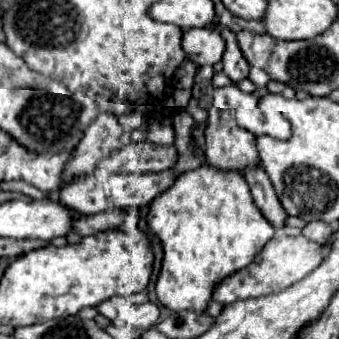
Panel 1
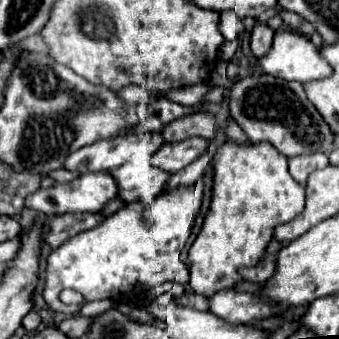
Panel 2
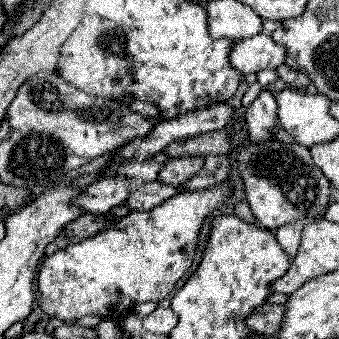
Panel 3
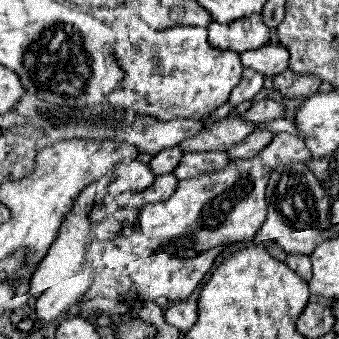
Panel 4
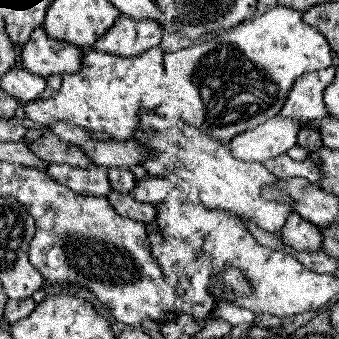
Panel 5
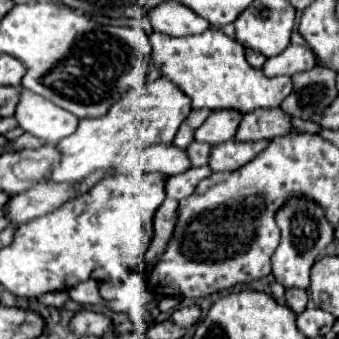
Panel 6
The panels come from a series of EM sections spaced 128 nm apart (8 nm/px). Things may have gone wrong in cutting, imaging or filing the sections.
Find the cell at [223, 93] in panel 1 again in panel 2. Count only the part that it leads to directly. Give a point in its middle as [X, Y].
[292, 57]

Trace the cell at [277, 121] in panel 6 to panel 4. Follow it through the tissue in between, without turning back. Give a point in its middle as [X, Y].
[216, 137]

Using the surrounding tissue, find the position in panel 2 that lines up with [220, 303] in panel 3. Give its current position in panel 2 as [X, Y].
[240, 254]

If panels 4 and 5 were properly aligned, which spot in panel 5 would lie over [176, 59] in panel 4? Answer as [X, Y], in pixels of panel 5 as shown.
[121, 79]

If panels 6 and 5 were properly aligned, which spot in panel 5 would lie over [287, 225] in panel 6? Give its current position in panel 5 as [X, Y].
[22, 249]

